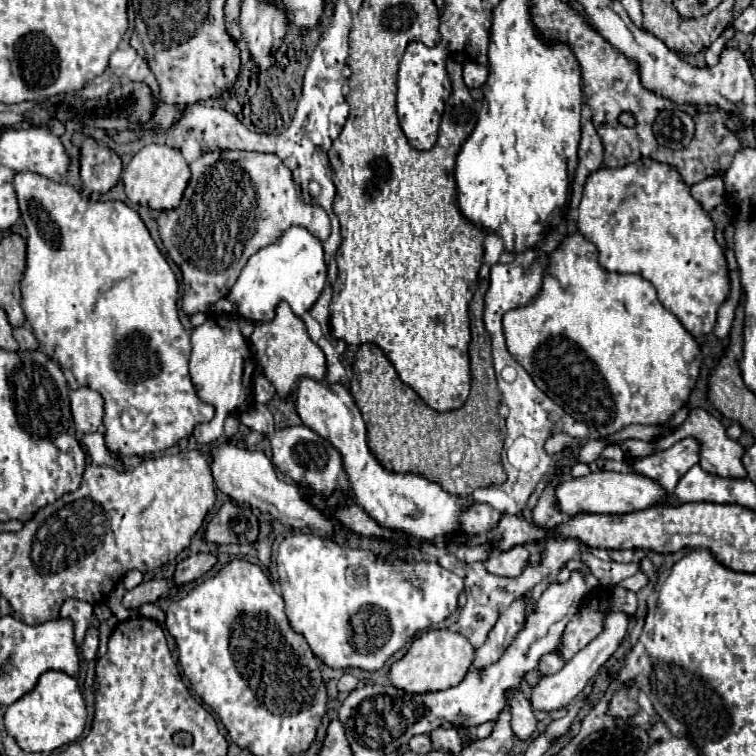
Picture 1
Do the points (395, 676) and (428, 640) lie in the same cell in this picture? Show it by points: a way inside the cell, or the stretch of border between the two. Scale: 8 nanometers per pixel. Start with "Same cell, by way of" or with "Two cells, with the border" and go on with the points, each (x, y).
Same cell, by way of (419, 660)

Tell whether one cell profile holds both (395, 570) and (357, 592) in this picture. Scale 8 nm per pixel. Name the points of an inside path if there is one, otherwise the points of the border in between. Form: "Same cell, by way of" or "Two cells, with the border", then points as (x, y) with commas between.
Same cell, by way of (368, 597)

